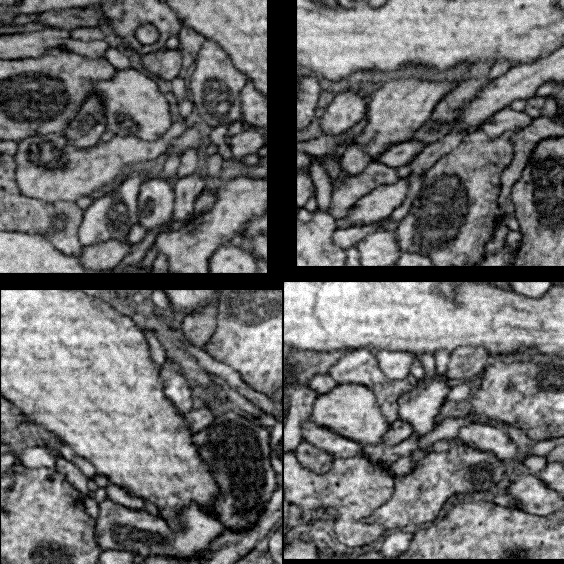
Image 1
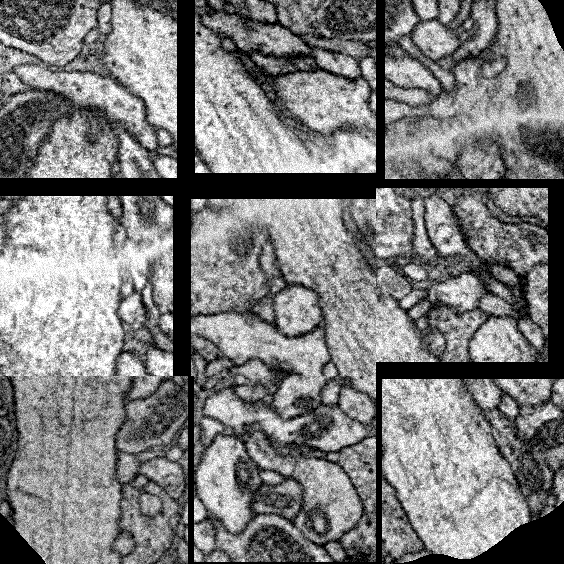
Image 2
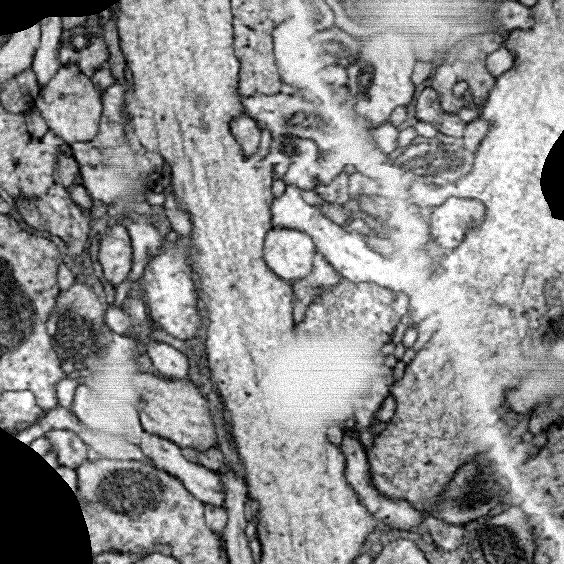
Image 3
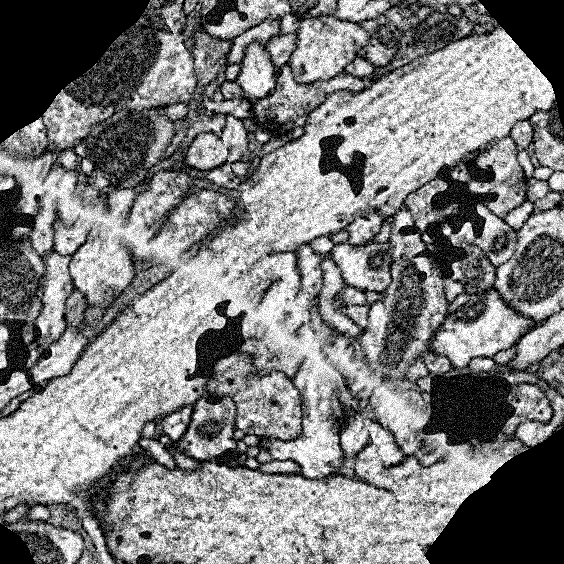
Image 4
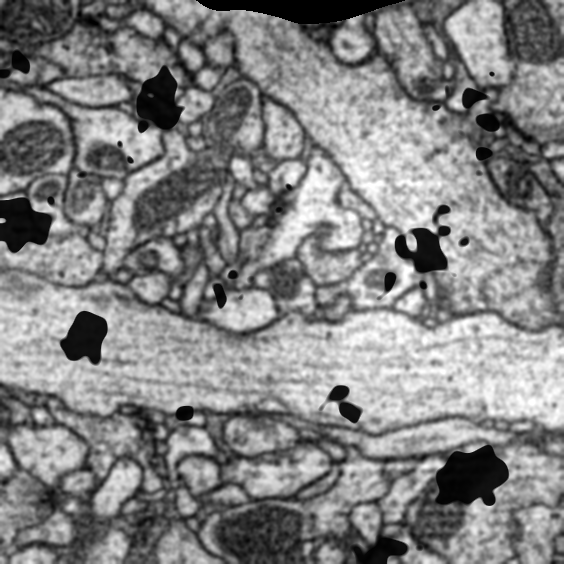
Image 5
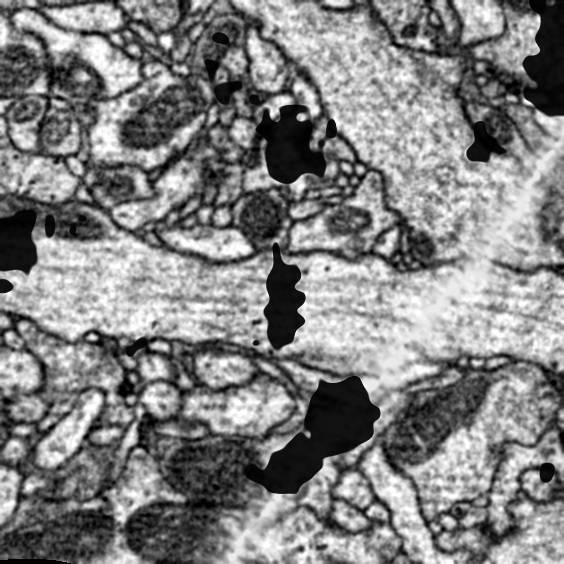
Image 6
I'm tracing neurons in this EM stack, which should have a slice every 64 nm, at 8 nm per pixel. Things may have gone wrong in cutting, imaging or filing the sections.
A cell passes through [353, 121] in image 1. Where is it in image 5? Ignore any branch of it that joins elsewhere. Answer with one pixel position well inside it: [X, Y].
[280, 475]

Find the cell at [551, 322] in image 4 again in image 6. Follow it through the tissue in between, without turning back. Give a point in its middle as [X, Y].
[101, 16]

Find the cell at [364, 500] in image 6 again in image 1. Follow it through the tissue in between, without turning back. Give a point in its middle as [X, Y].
[379, 250]

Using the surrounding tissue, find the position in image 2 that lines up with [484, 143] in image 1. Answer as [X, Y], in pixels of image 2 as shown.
[288, 10]

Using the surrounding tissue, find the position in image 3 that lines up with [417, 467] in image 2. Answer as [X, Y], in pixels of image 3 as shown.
[205, 55]

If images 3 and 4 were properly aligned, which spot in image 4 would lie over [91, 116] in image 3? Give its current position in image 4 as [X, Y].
[319, 72]

